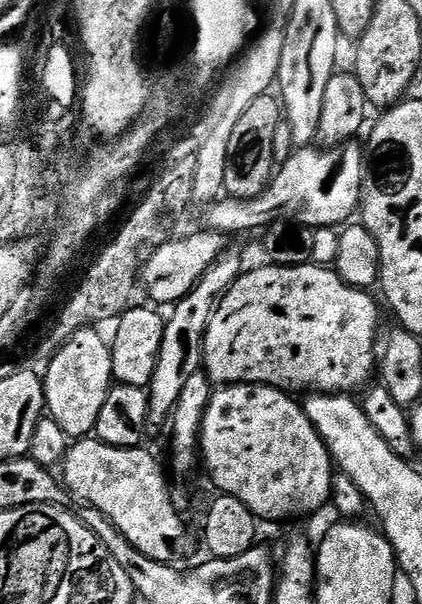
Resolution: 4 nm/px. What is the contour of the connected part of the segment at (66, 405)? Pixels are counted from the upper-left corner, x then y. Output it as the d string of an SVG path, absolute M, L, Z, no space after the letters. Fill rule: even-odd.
M85 328L76 333L70 341L54 356L54 360L47 363L43 371L44 404L47 417L53 418L62 428L62 432L68 434L69 439L79 440L87 438L93 433L98 424L98 416L102 413L102 404L106 404L106 396L112 391L114 379L112 376L112 347L100 335L96 328Z

